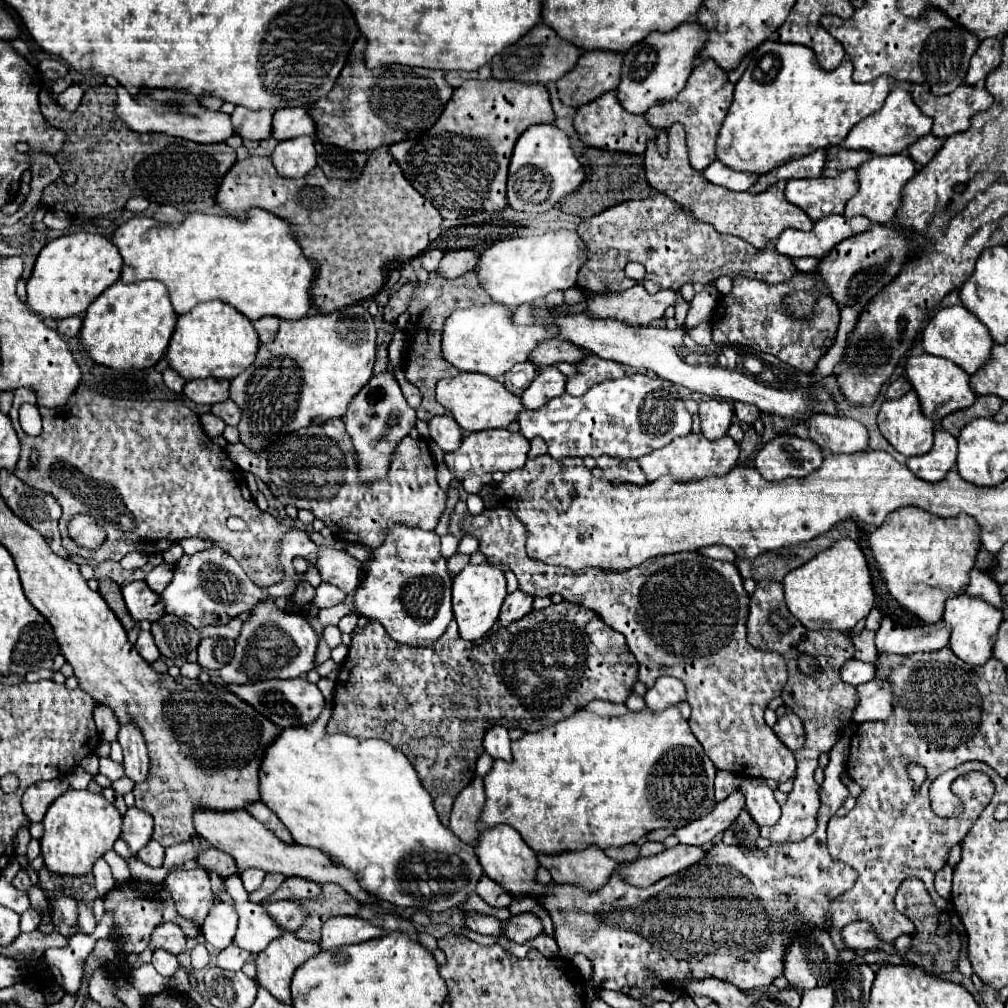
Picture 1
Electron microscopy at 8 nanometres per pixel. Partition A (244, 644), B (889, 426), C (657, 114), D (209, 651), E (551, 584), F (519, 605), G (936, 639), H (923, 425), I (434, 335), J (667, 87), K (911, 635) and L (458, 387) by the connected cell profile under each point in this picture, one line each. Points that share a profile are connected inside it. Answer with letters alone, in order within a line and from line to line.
A
B H
C
D
E
F
G K
I
J
L

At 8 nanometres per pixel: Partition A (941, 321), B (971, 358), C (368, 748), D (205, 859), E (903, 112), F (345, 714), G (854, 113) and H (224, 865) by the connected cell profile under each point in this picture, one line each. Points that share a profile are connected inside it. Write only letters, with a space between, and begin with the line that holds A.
A B
C
D H
E
F
G

